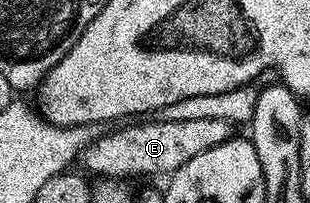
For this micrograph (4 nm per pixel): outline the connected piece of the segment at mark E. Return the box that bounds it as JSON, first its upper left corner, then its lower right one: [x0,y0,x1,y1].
[80,118,235,181]

